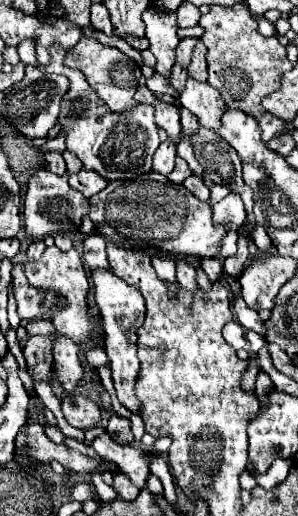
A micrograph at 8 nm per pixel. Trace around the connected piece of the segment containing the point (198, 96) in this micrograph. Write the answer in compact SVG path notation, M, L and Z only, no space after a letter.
M187 78L179 100L187 110L191 110L199 118L201 126L211 128L211 130L221 126L219 120L221 120L225 102L223 102L221 94L215 88L211 88L209 82L199 82L199 80Z

